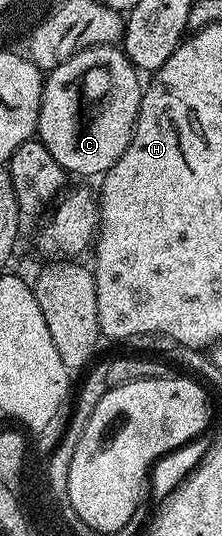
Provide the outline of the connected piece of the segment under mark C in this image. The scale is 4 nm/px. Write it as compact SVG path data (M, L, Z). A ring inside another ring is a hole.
M117 45L93 46L76 52L76 56L64 60L64 64L60 64L45 75L36 131L37 141L42 142L44 148L52 152L56 164L60 164L71 175L105 174L112 168L112 164L116 164L116 160L120 160L120 156L124 156L124 148L128 148L132 140L144 89L143 83L138 83L138 78L139 71L130 63L125 49Z

